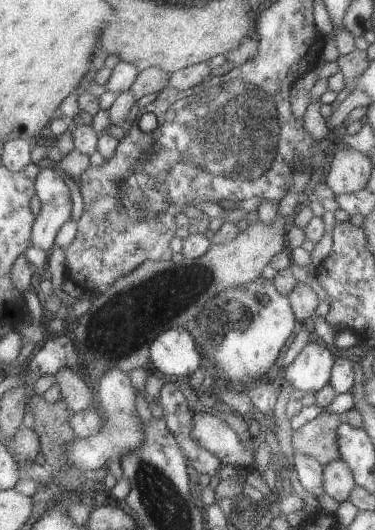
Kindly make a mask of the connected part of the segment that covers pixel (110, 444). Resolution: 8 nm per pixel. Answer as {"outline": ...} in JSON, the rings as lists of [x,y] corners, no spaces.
{"outline":[[[109,369],[97,386],[97,403],[102,407],[103,428],[98,435],[91,438],[81,438],[73,441],[67,447],[67,459],[75,465],[81,465],[90,473],[107,467],[110,462],[121,461],[121,457],[127,457],[127,453],[135,453],[141,445],[147,443],[147,431],[143,429],[143,422],[137,413],[135,396],[138,392],[131,377],[123,373],[121,369]]]}

